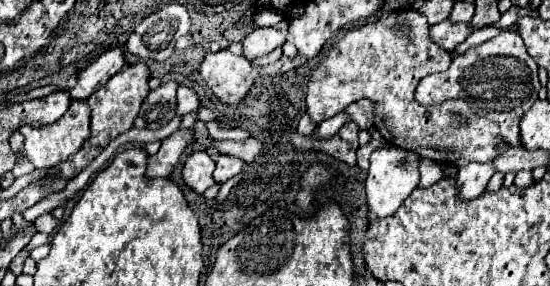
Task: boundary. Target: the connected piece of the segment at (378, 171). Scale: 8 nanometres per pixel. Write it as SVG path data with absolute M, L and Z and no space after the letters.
M383 146L371 154L371 166L369 166L369 174L367 174L365 192L367 192L369 212L373 216L377 216L377 218L391 216L391 212L395 212L405 202L405 198L417 188L419 160L421 160L419 154L405 150L405 148L397 148L397 146Z

